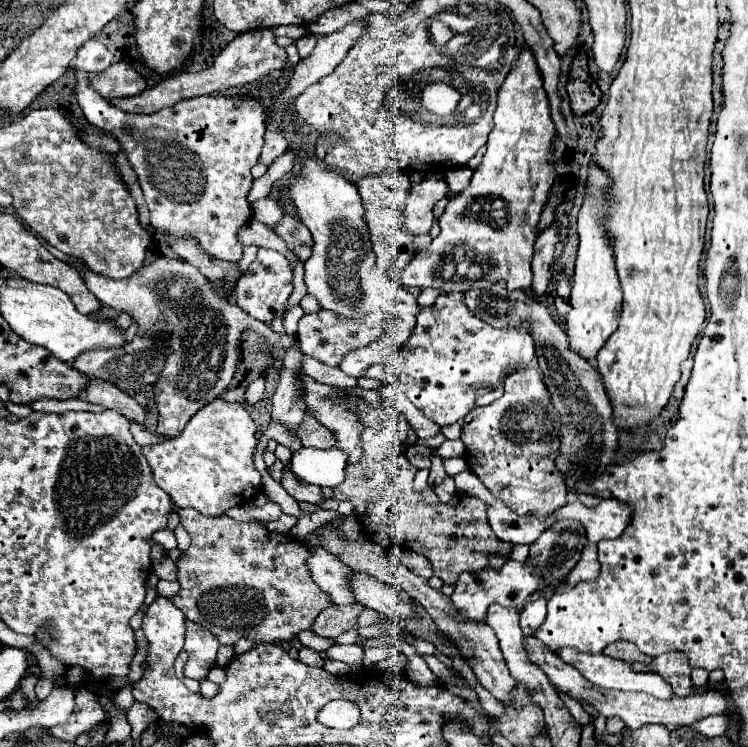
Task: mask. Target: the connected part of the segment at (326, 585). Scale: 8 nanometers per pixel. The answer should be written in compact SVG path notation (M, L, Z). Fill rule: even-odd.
M311 546L311 558L307 558L307 566L311 570L311 578L325 590L335 604L351 604L355 602L349 586L347 572L349 566L341 562L337 556L329 554L323 546Z

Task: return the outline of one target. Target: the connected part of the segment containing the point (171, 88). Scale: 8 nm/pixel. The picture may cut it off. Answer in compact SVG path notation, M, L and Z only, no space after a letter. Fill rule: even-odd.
M251 30L251 32L243 32L239 34L235 40L231 40L221 54L215 58L213 66L201 70L201 72L181 72L173 78L165 78L159 84L155 84L153 88L131 96L131 98L113 98L111 102L123 110L129 112L141 112L141 114L153 114L159 112L161 108L173 106L179 100L185 98L197 98L197 96L215 96L215 94L223 94L229 88L235 86L243 86L243 84L251 84L257 82L265 76L271 74L271 70L285 70L287 64L287 54L283 48L279 48L275 44L275 36L271 34L271 30Z

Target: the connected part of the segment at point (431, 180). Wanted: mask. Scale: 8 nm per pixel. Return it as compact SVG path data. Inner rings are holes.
M425 176L421 182L413 182L407 194L405 212L403 212L407 230L413 236L429 234L435 222L433 206L449 194L451 194L449 184L441 176Z

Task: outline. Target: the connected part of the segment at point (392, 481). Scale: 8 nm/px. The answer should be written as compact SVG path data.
M353 398L359 404L361 420L367 426L361 436L363 460L355 466L347 466L345 482L335 486L335 500L349 500L355 506L355 514L365 526L369 538L387 548L387 536L391 542L399 542L429 558L433 574L439 576L445 584L455 584L459 574L471 570L489 568L489 556L511 556L513 544L501 542L489 526L487 504L479 498L467 494L455 494L449 504L437 502L437 496L431 488L425 488L421 494L413 492L413 476L417 468L405 458L391 450L393 436L397 434L397 422L403 416L393 402L383 404L381 408L371 408L361 398Z

